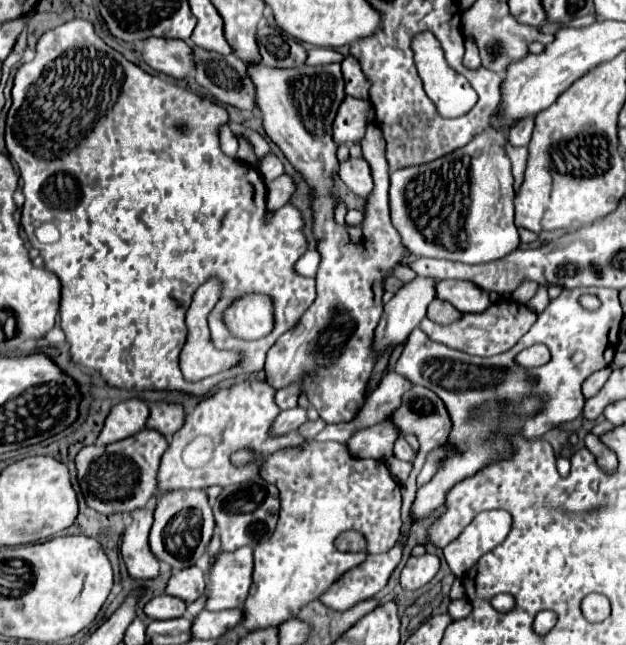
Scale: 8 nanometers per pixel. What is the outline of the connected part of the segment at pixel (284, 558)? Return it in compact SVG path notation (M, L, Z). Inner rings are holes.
M307 441L301 447L279 449L269 455L259 457L259 477L275 483L281 491L281 513L275 533L255 547L255 571L253 571L253 585L249 597L245 601L245 629L261 629L271 625L281 625L283 621L295 617L295 613L307 605L309 601L317 599L325 593L339 575L347 573L349 569L361 565L367 555L387 553L399 539L401 531L401 487L389 475L385 463L375 459L357 459L351 457L343 443L337 441ZM343 531L359 531L365 541L367 549L357 553L341 553L335 547L335 539Z

